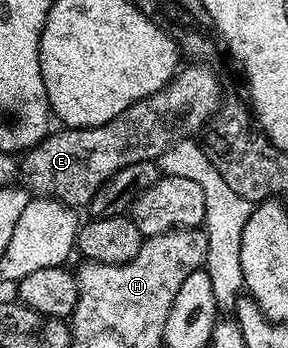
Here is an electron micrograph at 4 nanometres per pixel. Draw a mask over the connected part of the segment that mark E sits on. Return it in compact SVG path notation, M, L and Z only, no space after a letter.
M209 64L189 65L193 66L182 65L162 90L131 104L131 108L107 124L57 128L61 130L54 129L46 134L37 145L24 151L21 174L28 182L26 185L36 195L83 208L115 172L136 162L160 159L167 147L188 135L185 134L188 130L200 131L217 113L223 89L216 72L205 66Z

